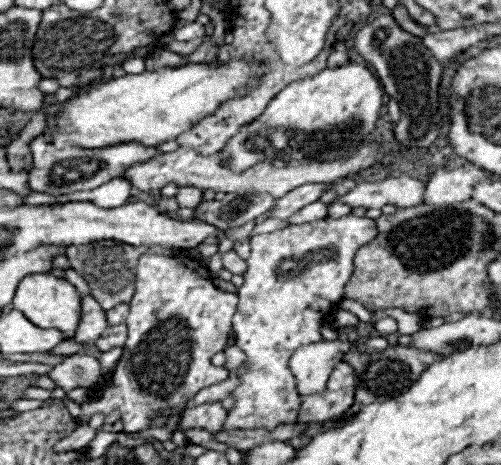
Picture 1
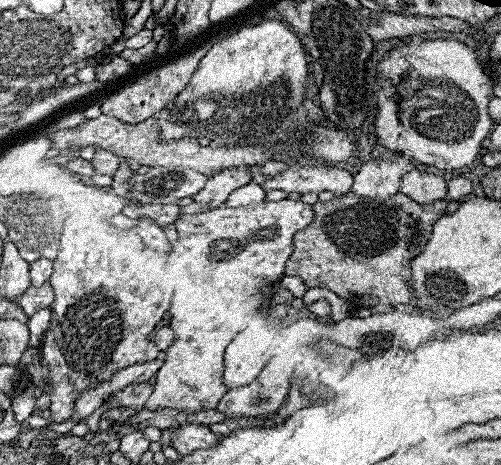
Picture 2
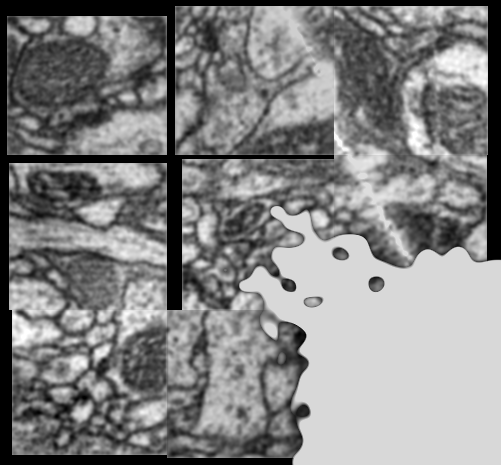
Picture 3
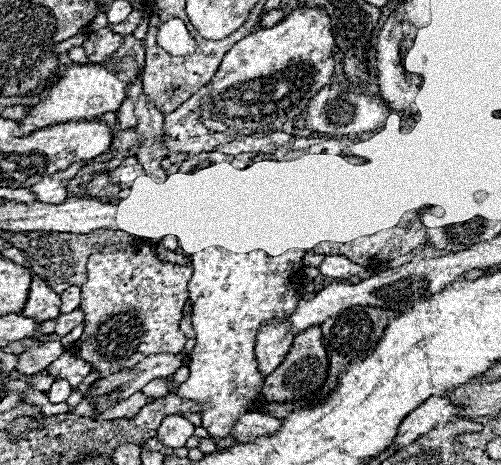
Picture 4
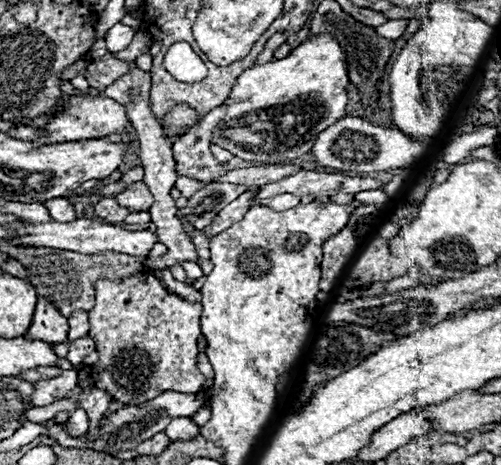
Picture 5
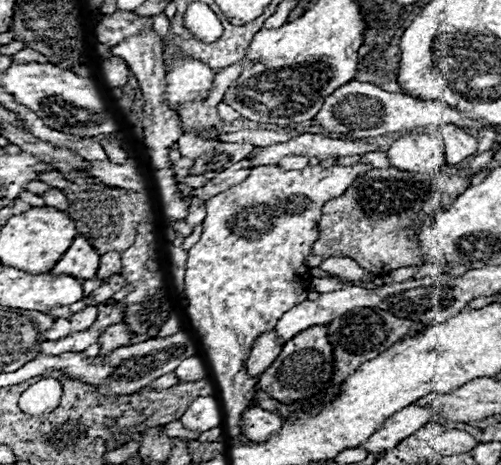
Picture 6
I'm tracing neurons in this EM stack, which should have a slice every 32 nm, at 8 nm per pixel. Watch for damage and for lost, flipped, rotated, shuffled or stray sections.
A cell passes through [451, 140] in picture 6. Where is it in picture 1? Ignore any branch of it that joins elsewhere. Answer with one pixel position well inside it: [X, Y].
[498, 196]

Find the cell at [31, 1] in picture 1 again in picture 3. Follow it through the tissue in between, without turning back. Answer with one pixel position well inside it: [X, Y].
[37, 27]

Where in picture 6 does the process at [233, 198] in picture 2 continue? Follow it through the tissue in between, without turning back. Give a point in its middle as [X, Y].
[295, 163]

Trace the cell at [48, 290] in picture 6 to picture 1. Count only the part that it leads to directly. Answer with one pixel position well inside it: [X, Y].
[18, 337]

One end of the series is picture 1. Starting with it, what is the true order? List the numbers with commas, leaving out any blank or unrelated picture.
1, 2, 3, 4, 5, 6

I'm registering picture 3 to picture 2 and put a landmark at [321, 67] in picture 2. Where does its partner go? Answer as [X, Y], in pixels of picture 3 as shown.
[351, 95]

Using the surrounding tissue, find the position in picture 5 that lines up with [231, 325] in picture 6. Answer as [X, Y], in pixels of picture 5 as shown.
[254, 368]

